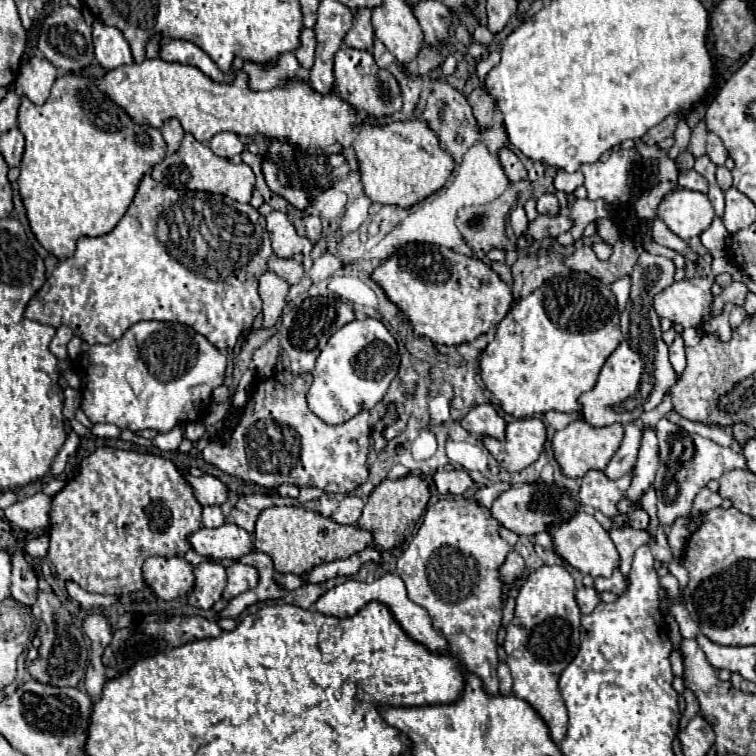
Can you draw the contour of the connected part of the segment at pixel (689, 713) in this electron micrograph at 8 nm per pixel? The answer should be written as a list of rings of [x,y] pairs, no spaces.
[[[690,689],[684,691],[684,699],[686,699],[686,711],[684,711],[680,719],[679,731],[688,724],[688,719],[692,719],[692,717],[698,713],[698,701],[696,701],[696,695],[694,695]]]

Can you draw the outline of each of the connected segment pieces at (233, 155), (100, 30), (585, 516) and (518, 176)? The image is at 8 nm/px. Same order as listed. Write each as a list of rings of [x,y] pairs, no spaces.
[[[226,131],[214,135],[208,141],[208,147],[218,157],[224,157],[224,159],[238,159],[238,155],[242,155],[242,151],[244,151],[244,143],[240,141],[240,137],[234,133],[226,133]]]
[[[96,19],[92,25],[92,39],[96,49],[96,59],[106,71],[134,63],[128,41],[124,39],[120,29],[108,27]]]
[[[578,511],[574,513],[568,521],[564,523],[556,523],[552,527],[548,527],[548,533],[554,541],[554,549],[556,553],[566,561],[570,563],[572,567],[576,567],[580,573],[588,573],[592,577],[610,577],[614,567],[618,567],[620,559],[618,559],[618,551],[612,543],[612,539],[608,537],[608,533],[604,531],[604,527],[594,519],[594,515],[590,513],[584,513],[584,511]]]
[[[502,149],[500,151],[500,163],[502,163],[502,167],[504,167],[504,171],[506,171],[506,175],[508,175],[508,179],[512,183],[518,183],[518,181],[524,179],[526,169],[524,169],[524,165],[520,163],[520,159],[512,151]]]

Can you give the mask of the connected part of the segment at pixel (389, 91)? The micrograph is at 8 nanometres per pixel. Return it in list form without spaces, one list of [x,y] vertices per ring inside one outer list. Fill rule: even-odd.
[[[342,47],[334,55],[334,87],[340,93],[344,101],[354,105],[356,109],[364,109],[370,117],[382,117],[382,115],[392,115],[402,107],[400,99],[400,89],[396,79],[390,73],[382,73],[378,65],[374,63],[372,53],[352,49],[352,47]]]

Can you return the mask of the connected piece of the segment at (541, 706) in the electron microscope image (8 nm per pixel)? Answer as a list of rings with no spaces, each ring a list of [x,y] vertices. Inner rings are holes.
[[[544,565],[528,577],[520,595],[516,597],[516,613],[508,625],[506,633],[506,665],[510,667],[514,679],[514,695],[528,701],[538,715],[548,723],[554,743],[560,743],[566,735],[568,713],[564,699],[560,699],[558,679],[564,667],[570,663],[570,653],[580,647],[578,627],[580,609],[574,599],[576,585],[570,573],[558,565]]]

